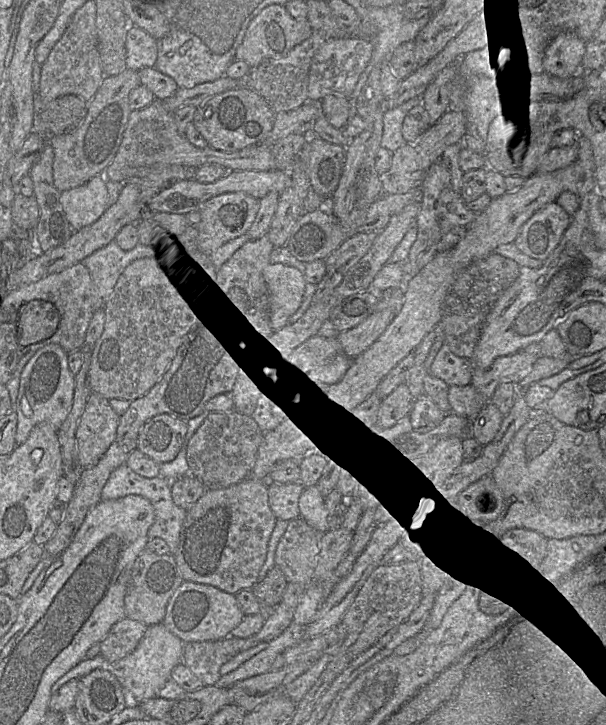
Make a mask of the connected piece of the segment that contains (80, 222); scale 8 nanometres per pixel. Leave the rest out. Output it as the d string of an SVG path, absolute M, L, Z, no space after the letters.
M98 175L79 187L61 192L61 205L74 231L92 225L108 208L106 177Z

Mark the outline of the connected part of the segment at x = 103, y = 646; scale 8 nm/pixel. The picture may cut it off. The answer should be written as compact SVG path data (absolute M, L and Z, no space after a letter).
M123 618L115 623L100 645L100 655L107 664L113 664L132 653L148 626L142 622Z

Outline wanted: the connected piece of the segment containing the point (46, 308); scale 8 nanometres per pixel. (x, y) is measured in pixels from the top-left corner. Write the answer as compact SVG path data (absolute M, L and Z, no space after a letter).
M32 300L24 304L17 318L19 344L29 346L51 337L58 329L60 314L53 303Z

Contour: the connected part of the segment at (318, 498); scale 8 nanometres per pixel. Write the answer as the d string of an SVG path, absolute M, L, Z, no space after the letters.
M318 485L305 487L299 499L300 516L318 533L329 530L330 513Z

